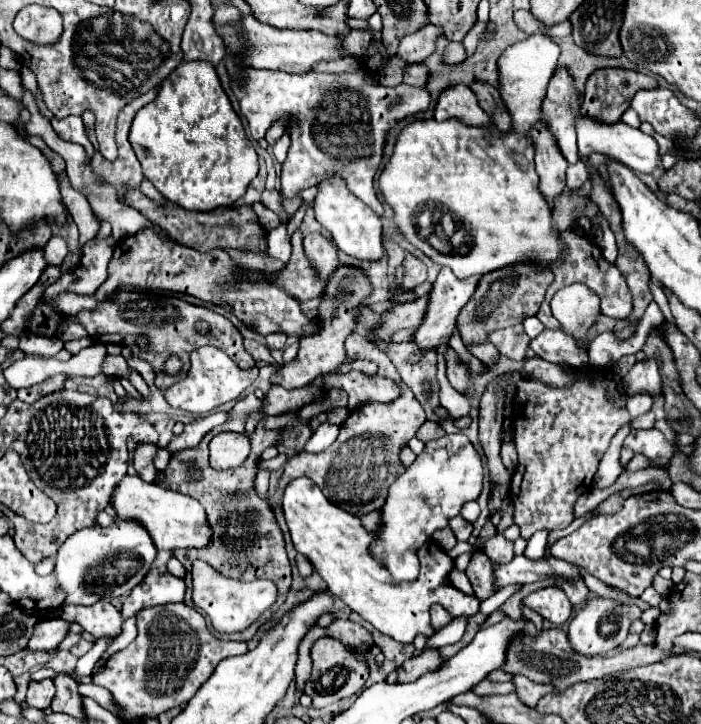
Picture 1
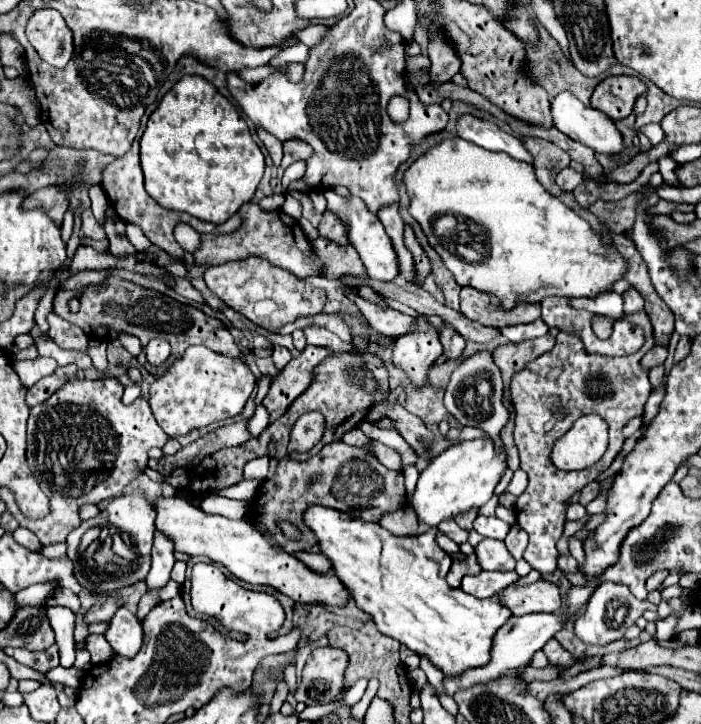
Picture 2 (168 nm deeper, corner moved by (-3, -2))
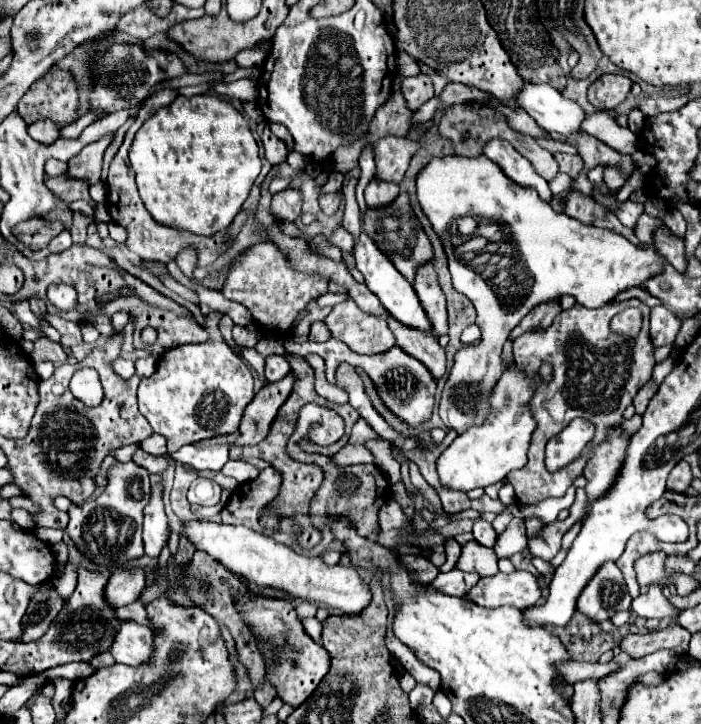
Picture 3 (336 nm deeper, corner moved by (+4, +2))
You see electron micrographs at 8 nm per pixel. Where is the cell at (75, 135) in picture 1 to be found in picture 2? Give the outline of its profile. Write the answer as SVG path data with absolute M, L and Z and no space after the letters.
M89 184L89 198L91 198L91 208L93 208L93 214L99 222L99 226L103 228L105 226L105 212L109 208L109 200L103 192L103 188L99 184Z

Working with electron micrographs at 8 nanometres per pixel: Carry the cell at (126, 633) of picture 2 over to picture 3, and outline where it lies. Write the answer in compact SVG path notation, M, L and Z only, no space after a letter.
M124 620L110 654L116 662L128 666L142 666L152 660L154 632L148 626L140 626L134 620Z

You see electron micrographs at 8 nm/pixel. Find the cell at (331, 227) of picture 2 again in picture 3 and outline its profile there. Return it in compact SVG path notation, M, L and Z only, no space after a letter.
M322 194L320 196L320 208L328 216L332 216L338 210L338 204L340 204L340 196L338 194Z

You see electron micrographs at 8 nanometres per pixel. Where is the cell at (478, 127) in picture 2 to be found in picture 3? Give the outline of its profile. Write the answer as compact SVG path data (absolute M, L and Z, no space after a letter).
M490 140L486 144L484 154L502 168L502 172L514 180L514 184L520 184L522 188L534 188L538 192L538 196L542 196L542 200L550 202L552 200L552 192L548 188L548 182L536 174L536 170L532 168L532 164L522 158L512 144L508 144L506 140Z

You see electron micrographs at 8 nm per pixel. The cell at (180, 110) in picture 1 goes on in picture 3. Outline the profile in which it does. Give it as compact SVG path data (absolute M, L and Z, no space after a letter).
M202 94L202 96L192 96L192 98L184 98L184 96L176 96L176 100L168 106L168 108L160 108L156 112L156 116L148 118L144 122L144 126L138 130L136 138L134 138L134 144L130 148L130 162L132 162L132 168L136 172L136 184L138 184L138 192L140 192L140 198L146 206L146 210L152 214L152 218L162 224L162 226L170 226L170 228L178 228L178 230L186 230L186 232L192 232L192 234L198 234L198 236L214 236L216 232L222 232L230 226L230 222L234 220L234 216L240 212L244 200L248 198L250 194L250 188L254 184L254 180L258 178L260 174L260 158L258 158L258 144L248 128L248 120L230 104L230 102L224 102L220 100L218 96L212 96L212 94Z

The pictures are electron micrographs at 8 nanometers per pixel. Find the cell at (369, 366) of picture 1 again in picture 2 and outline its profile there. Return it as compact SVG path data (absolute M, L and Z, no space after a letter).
M445 324L443 328L439 328L439 340L441 340L443 348L445 348L443 354L445 354L447 360L457 360L463 354L463 350L465 350L463 336L457 334L455 328L449 326L449 324Z

